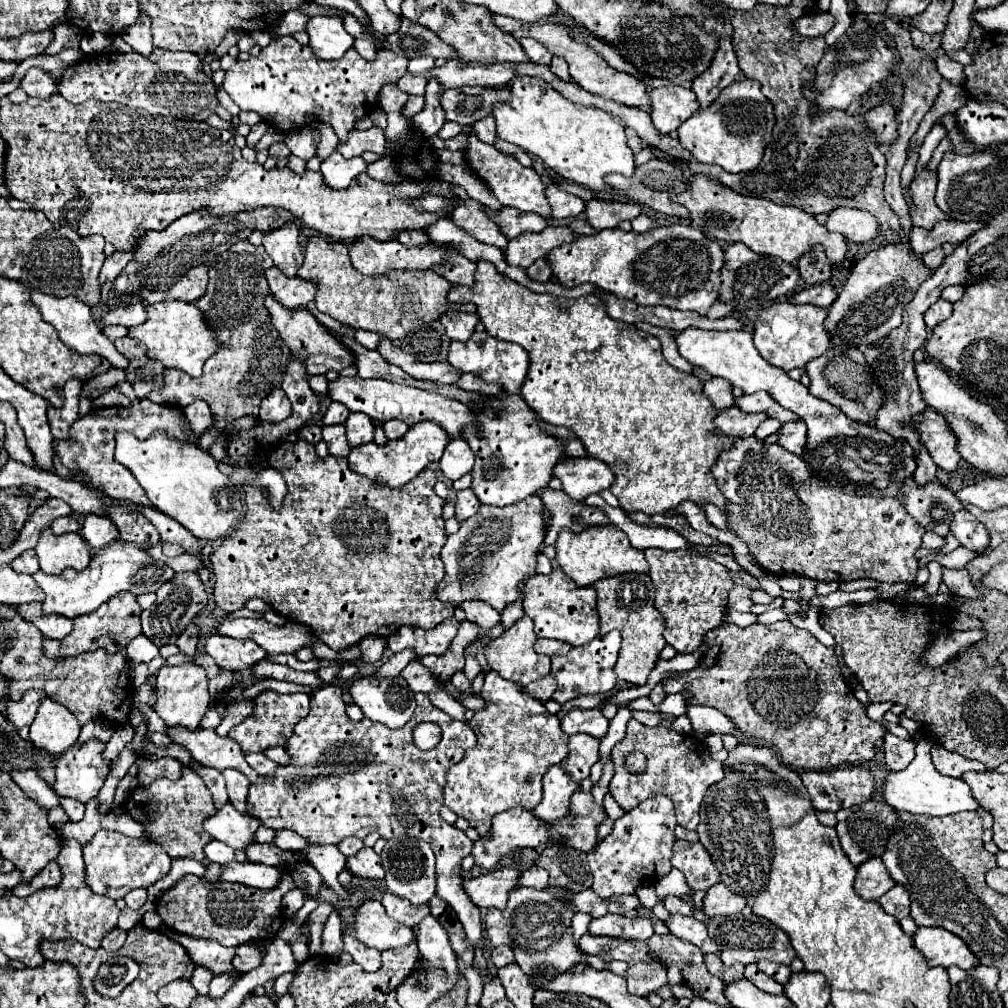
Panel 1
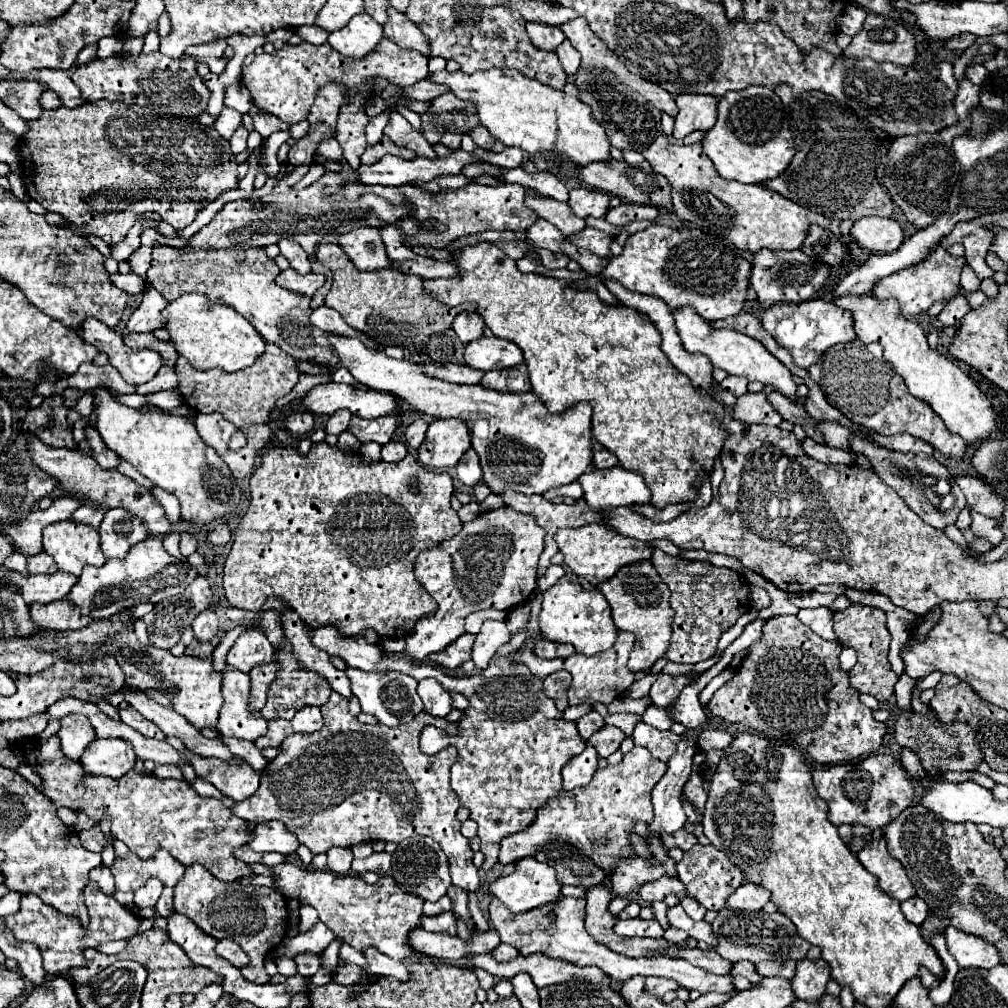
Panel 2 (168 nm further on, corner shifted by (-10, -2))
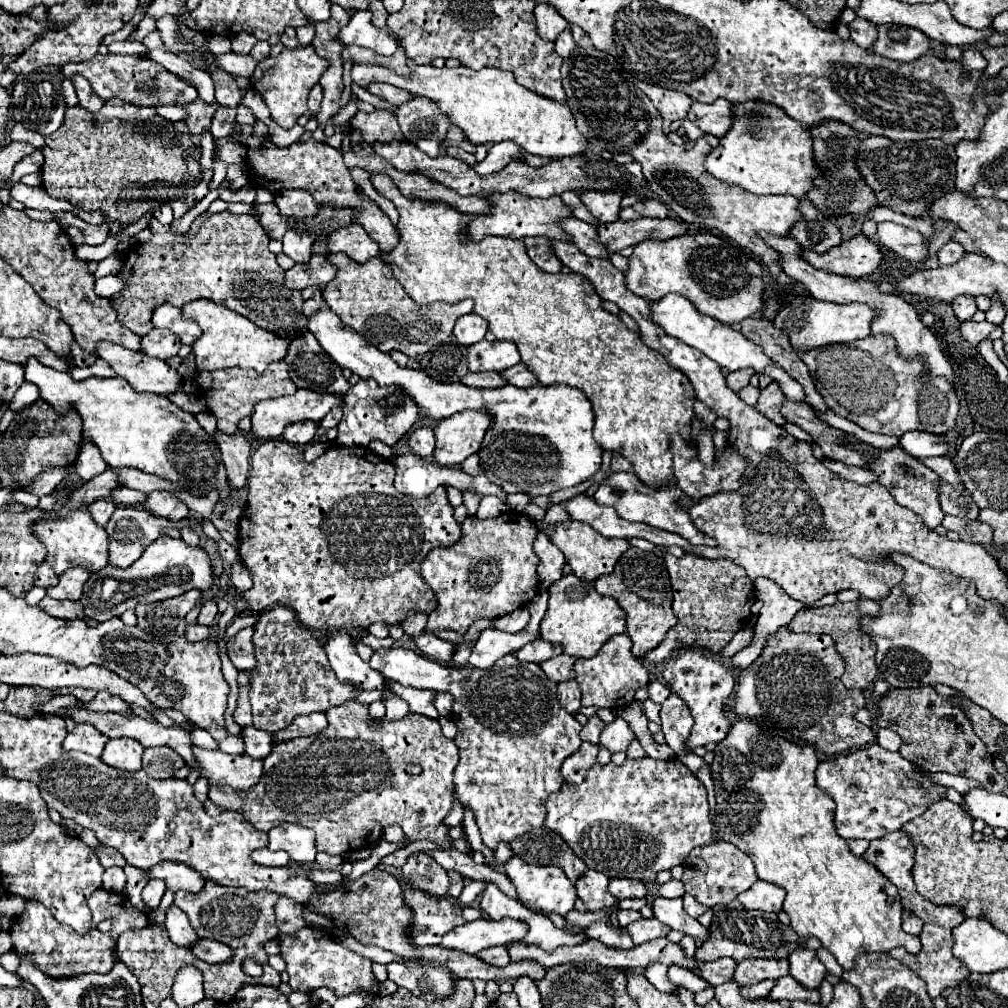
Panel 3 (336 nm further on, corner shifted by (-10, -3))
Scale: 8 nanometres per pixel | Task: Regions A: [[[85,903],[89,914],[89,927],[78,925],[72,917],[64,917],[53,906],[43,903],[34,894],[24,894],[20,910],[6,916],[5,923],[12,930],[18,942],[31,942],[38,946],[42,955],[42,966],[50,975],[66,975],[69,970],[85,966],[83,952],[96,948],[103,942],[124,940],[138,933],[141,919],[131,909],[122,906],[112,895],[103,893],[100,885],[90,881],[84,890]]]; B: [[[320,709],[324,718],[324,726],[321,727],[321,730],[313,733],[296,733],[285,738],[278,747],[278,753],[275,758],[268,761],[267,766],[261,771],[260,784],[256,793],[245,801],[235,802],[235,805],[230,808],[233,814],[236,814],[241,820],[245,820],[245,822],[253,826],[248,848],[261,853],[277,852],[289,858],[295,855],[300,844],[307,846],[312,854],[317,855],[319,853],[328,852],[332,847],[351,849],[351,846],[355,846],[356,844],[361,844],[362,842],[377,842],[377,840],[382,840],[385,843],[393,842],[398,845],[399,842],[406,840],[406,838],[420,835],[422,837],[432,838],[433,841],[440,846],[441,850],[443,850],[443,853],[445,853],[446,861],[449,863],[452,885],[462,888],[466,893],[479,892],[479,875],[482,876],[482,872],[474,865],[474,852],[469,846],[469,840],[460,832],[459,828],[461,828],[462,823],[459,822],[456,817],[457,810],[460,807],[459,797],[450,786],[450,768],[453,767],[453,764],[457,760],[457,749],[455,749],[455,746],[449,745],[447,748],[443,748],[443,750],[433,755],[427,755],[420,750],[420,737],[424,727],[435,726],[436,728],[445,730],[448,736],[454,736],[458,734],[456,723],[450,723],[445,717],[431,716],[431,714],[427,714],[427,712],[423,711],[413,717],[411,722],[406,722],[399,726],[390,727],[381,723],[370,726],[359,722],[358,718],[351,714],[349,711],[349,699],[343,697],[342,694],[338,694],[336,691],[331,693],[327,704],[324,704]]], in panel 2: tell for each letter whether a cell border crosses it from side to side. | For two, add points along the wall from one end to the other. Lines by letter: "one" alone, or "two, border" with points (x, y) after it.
A: one
B: two, border (253, 826), (264, 821), (279, 820), (300, 843)

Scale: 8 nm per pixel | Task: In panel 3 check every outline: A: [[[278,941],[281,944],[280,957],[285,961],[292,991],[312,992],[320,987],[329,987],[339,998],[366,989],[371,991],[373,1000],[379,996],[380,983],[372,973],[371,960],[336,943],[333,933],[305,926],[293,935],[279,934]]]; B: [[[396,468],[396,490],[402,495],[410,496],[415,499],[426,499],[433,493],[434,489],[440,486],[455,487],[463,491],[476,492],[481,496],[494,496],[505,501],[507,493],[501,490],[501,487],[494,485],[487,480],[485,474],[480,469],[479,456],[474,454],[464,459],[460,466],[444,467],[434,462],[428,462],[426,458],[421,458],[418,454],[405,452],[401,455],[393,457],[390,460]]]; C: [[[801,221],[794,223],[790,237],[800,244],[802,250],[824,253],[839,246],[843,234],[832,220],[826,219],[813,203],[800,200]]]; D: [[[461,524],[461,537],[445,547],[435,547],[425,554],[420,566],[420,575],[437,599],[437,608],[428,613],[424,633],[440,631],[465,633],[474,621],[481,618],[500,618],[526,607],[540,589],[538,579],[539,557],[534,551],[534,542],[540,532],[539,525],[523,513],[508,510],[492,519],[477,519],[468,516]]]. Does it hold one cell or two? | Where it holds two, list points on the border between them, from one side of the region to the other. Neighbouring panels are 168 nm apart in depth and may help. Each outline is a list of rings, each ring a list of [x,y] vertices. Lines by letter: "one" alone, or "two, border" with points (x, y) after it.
A: one
B: two, border (459, 467), (473, 476), (481, 474)
C: one
D: one

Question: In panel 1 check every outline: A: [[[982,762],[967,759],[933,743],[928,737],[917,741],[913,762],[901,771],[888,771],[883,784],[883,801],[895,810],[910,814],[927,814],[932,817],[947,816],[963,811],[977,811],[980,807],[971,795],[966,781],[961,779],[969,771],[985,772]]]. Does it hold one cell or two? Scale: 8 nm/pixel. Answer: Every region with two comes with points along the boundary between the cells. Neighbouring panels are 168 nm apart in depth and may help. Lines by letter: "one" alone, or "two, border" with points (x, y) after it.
A: two, border (934, 743), (929, 753), (933, 765), (944, 775), (960, 778)

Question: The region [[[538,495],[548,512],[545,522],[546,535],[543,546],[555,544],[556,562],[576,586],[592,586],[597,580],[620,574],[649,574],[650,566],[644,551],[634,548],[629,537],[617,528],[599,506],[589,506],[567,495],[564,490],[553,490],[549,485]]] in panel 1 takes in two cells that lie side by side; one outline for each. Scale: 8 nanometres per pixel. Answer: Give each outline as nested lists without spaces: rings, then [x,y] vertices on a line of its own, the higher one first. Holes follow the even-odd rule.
[[[548,485],[542,488],[538,495],[541,497],[544,509],[548,512],[543,546],[555,544],[562,530],[580,533],[591,527],[614,526],[603,508],[579,502],[568,496],[563,489],[553,490]]]
[[[614,526],[591,527],[583,532],[571,530],[559,532],[555,541],[556,562],[576,586],[592,586],[597,580],[620,576],[620,574],[649,574],[650,566],[644,556],[644,551],[634,548],[629,537],[620,528]]]

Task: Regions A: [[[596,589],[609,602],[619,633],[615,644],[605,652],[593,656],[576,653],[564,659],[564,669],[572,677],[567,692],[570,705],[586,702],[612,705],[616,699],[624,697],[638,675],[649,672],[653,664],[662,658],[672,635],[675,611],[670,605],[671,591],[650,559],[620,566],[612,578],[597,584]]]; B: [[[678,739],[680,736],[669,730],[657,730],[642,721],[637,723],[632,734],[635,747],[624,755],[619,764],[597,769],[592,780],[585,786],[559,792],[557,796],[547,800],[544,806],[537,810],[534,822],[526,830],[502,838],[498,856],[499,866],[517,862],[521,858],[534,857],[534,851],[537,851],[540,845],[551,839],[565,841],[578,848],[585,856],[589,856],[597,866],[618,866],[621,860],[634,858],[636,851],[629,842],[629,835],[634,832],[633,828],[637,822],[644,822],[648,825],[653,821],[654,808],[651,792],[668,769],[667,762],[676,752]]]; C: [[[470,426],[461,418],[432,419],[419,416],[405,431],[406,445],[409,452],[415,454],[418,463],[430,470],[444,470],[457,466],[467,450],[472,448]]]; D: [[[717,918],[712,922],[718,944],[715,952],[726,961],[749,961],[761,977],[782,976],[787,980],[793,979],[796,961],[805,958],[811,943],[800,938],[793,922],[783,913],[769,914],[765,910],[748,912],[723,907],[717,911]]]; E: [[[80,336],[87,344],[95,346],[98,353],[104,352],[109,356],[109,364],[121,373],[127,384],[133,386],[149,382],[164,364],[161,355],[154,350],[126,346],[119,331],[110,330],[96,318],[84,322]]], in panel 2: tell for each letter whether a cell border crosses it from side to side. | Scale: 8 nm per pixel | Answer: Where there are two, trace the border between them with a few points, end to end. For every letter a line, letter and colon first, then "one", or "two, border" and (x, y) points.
A: two, border (619, 631), (626, 630), (634, 636), (627, 666), (637, 675)
B: two, border (635, 746), (641, 745), (656, 759), (666, 763)
C: two, border (429, 420), (424, 440), (413, 452)
D: two, border (795, 961), (792, 959), (761, 960), (754, 964)
E: one

